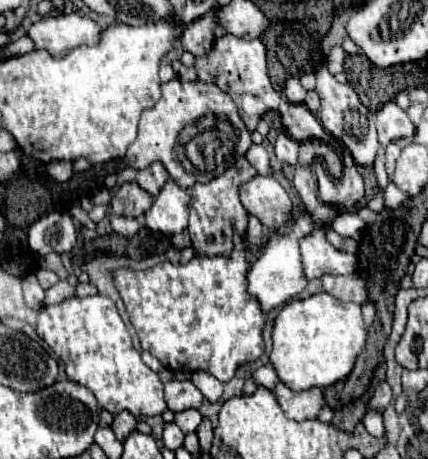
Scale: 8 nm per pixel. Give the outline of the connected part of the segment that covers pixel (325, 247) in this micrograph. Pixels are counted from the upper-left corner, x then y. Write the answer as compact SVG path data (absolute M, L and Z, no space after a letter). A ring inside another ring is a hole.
M322 228L314 232L314 236L308 236L306 240L302 240L302 256L304 256L304 268L308 278L320 278L322 274L348 274L348 272L354 272L358 264L356 256L354 256L354 262L342 262L344 254L332 248L324 240ZM314 240L316 240L316 248L312 244Z

